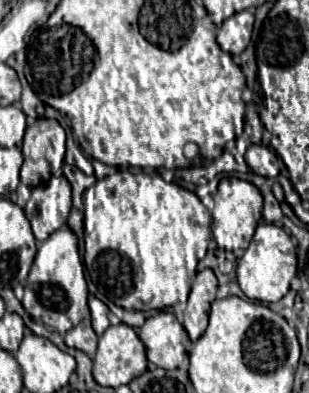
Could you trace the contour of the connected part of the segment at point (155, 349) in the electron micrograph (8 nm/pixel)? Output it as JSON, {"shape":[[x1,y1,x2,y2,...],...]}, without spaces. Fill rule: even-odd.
{"shape":[[168,311,148,317,146,323,138,329,138,337,146,347,148,361,156,367,176,369,188,357,188,333]]}

